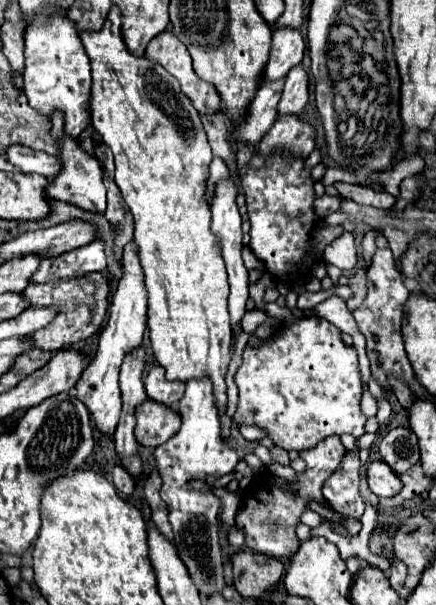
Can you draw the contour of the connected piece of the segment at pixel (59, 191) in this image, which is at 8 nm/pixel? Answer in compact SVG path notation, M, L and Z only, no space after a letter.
M54 112L54 116L50 116L50 120L52 120L52 132L50 134L54 136L54 140L62 148L60 160L62 160L62 166L64 166L62 170L64 172L60 172L60 176L52 178L52 184L48 186L48 198L56 198L56 200L62 200L62 202L68 202L68 204L78 206L78 208L82 208L86 212L104 214L106 212L106 188L104 188L104 182L102 182L102 170L100 170L98 160L92 158L88 152L84 152L74 138L64 136L60 112Z

